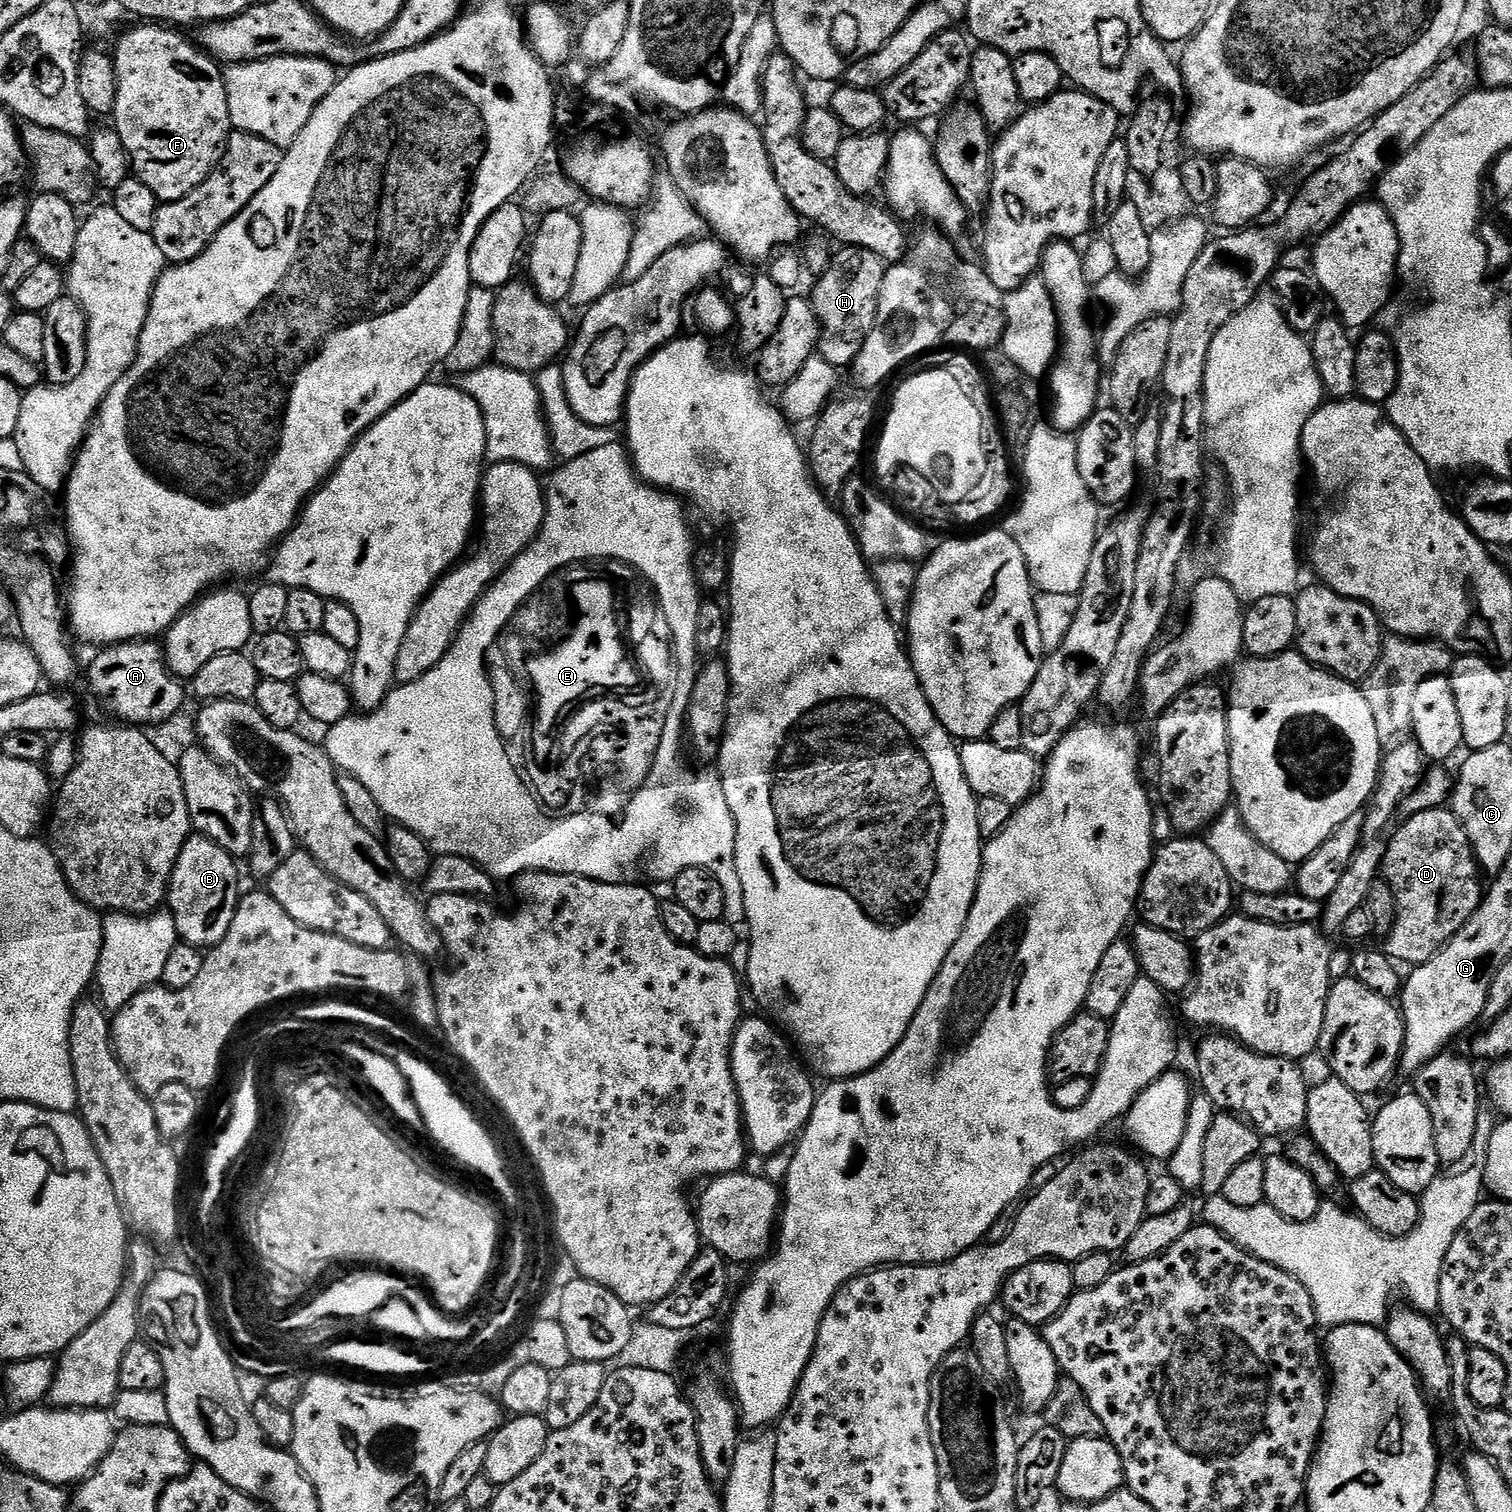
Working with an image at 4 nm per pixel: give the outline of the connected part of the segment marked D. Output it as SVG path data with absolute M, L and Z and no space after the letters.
M1444 806L1431 808L1413 812L1407 819L1404 825L1401 823L1391 833L1392 840L1390 836L1384 849L1382 876L1394 890L1396 899L1396 921L1386 937L1386 951L1393 961L1415 966L1434 958L1434 954L1438 954L1454 938L1454 934L1466 926L1484 899L1486 888L1480 885L1482 869L1476 862L1476 852L1472 849L1468 831L1451 810Z

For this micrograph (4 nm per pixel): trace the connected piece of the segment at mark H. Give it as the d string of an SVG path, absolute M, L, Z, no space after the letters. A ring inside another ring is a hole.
M847 246L839 250L837 256L835 253L831 257L827 270L819 273L817 280L820 281L810 293L810 299L820 323L818 354L838 370L844 370L854 364L867 336L878 324L876 316L881 315L879 290L886 265L870 250Z

